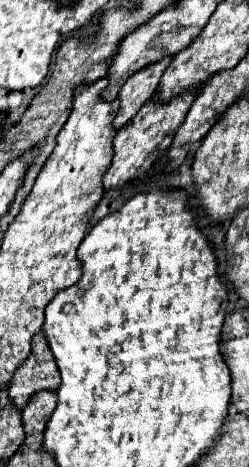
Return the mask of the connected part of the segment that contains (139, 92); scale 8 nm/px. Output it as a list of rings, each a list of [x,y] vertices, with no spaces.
[[[165,57],[165,59],[161,59],[161,63],[153,63],[151,67],[143,67],[141,71],[133,73],[125,81],[125,85],[121,87],[121,93],[119,93],[121,109],[119,109],[115,123],[113,123],[117,129],[123,127],[129,119],[133,119],[137,115],[137,111],[141,109],[141,105],[157,93],[161,75],[165,73],[171,59],[173,57]]]

